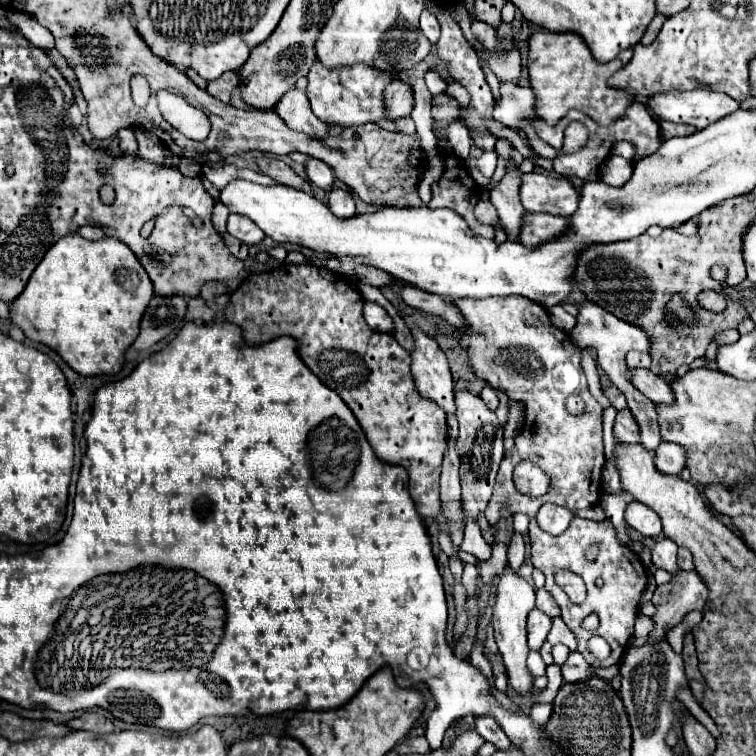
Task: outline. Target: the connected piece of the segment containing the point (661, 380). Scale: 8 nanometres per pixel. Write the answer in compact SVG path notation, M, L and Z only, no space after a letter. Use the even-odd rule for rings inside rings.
M629 369L629 375L631 375L631 381L635 383L635 387L647 399L651 399L655 405L673 405L675 403L673 389L665 377L659 377L651 371L631 371L631 369Z

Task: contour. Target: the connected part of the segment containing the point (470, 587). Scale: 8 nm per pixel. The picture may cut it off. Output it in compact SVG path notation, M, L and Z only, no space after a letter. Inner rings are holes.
M465 564L462 575L462 585L465 587L467 592L467 599L472 598L477 590L476 582L478 582L479 572L474 564Z

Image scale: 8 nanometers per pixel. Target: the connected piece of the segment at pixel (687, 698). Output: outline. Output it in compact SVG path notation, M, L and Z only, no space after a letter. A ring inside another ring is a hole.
M689 687L679 689L677 698L685 705L690 714L693 715L699 722L701 722L716 739L719 737L720 732L716 724L711 717L709 717L707 712L705 712L697 703Z

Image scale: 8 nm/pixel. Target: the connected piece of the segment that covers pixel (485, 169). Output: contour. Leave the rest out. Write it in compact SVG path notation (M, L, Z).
M491 151L491 153L483 153L481 157L477 157L475 161L477 169L485 175L485 177L491 177L495 173L495 167L497 167L497 155Z

